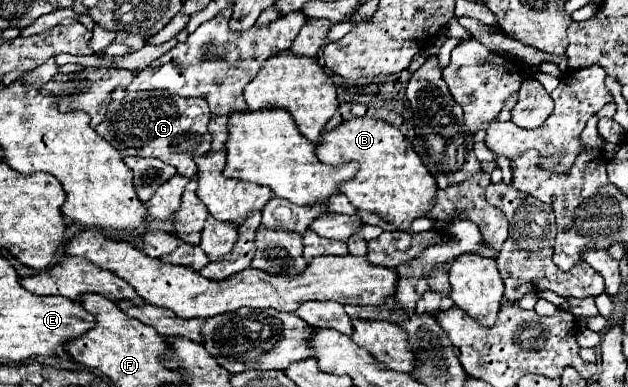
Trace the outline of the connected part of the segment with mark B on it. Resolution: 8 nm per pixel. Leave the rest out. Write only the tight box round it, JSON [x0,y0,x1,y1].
[316,116,436,230]

